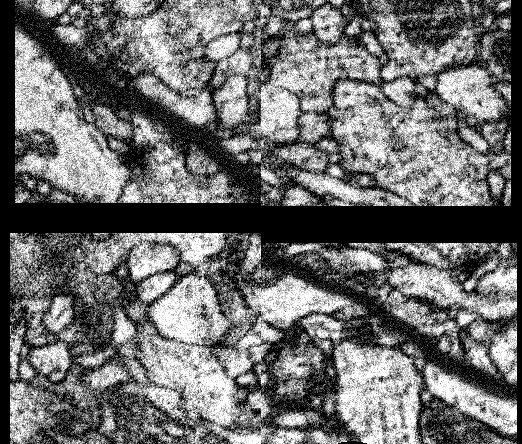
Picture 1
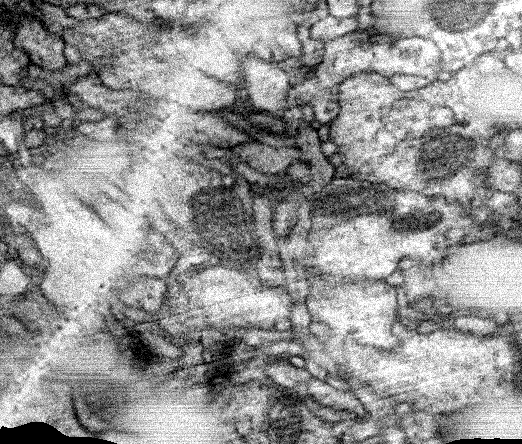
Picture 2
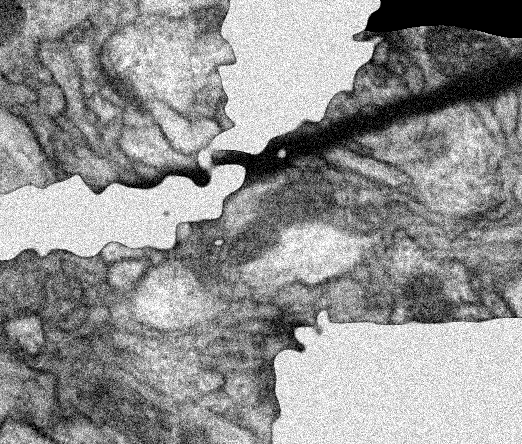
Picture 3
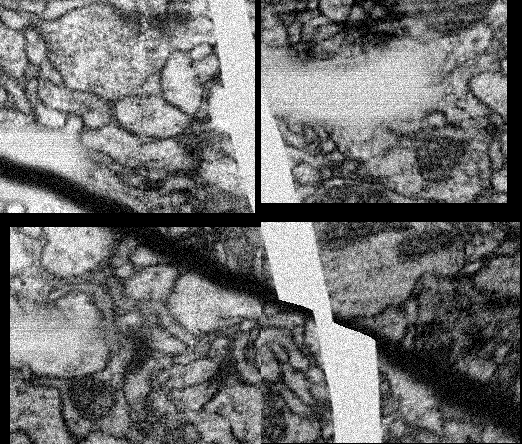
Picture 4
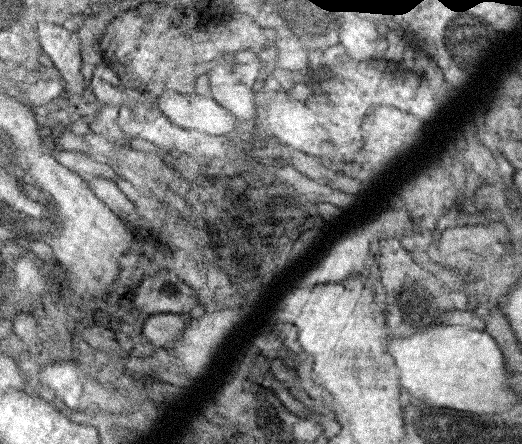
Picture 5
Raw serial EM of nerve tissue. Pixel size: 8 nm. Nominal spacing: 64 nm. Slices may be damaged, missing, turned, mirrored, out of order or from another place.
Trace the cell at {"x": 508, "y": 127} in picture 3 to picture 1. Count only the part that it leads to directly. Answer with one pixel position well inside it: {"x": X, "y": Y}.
{"x": 494, "y": 132}

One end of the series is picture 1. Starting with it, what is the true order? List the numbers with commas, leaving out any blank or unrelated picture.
1, 3, 5, 4, 2

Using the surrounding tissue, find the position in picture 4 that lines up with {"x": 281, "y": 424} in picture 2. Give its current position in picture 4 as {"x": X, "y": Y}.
{"x": 263, "y": 420}

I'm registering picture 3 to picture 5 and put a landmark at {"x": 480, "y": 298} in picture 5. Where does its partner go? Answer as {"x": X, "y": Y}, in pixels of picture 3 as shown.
{"x": 486, "y": 289}

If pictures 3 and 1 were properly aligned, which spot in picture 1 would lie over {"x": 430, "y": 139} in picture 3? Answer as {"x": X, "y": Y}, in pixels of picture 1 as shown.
{"x": 417, "y": 161}

